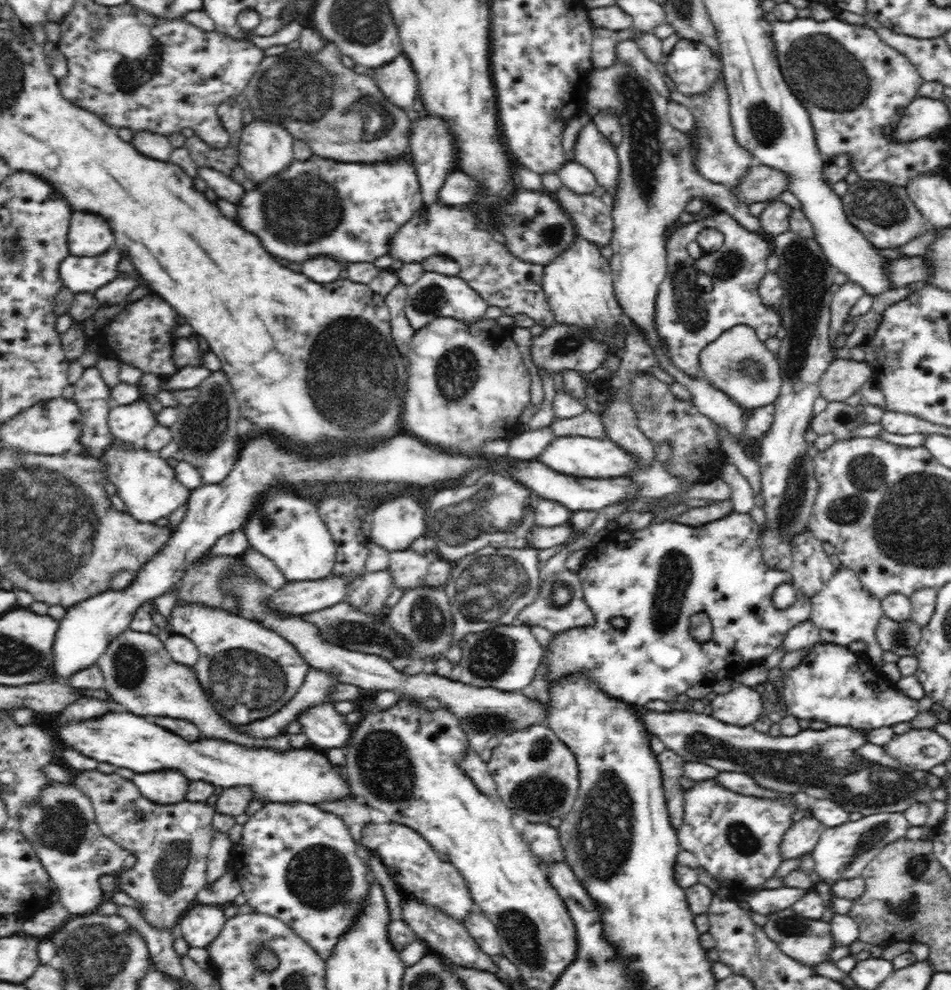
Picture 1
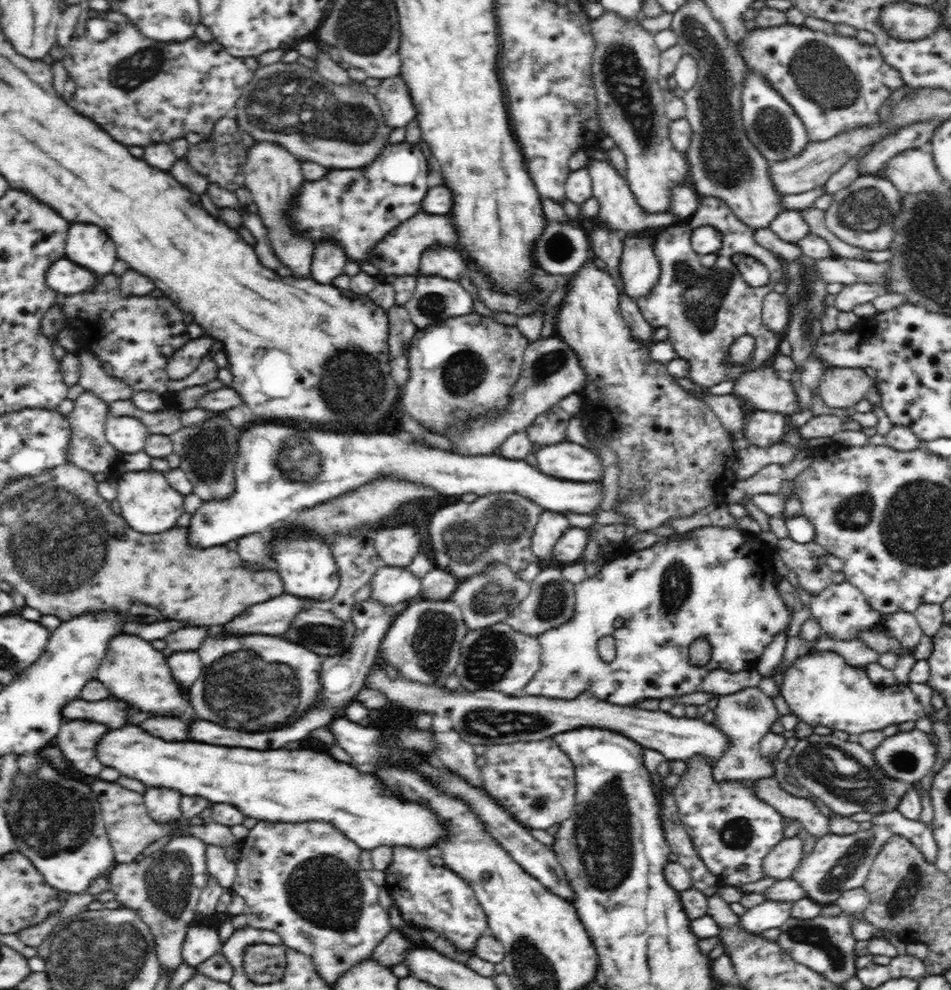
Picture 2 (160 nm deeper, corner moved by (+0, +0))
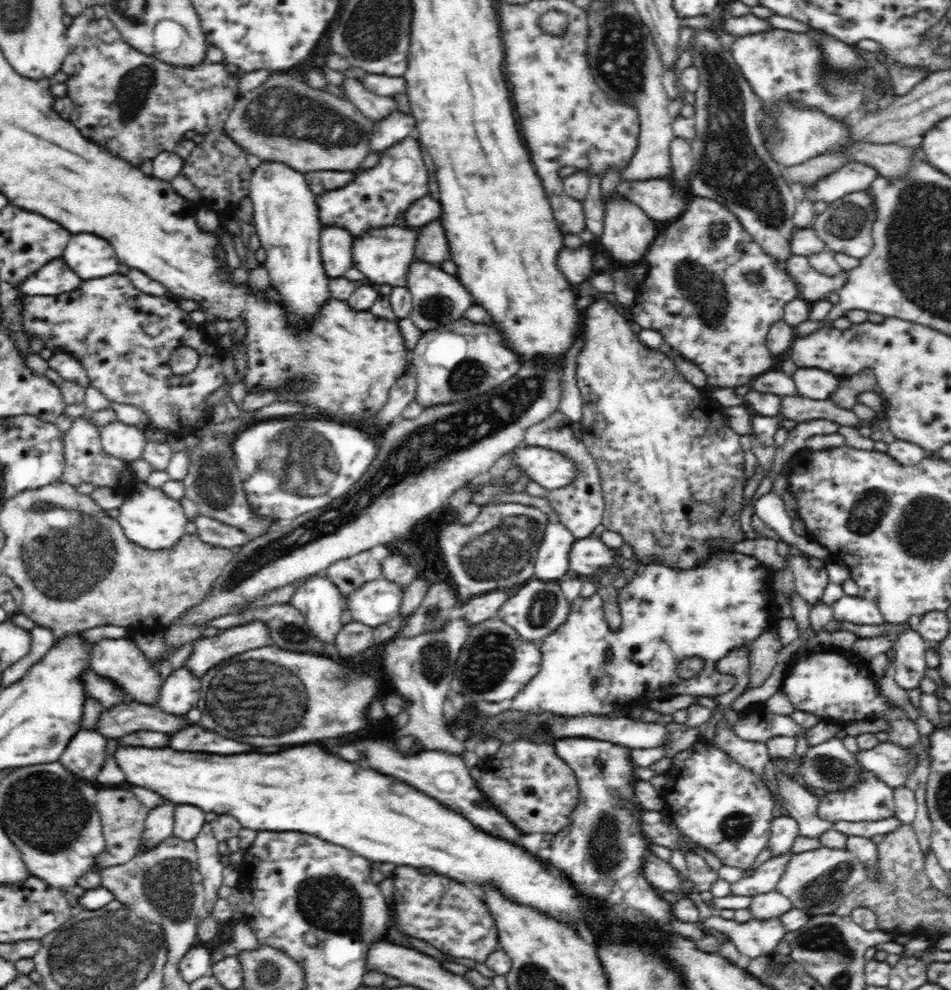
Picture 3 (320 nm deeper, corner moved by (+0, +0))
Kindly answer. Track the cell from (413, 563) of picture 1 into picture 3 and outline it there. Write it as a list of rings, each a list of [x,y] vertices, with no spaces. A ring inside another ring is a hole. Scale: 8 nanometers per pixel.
[[[384,576],[370,580],[345,598],[345,606],[352,614],[352,621],[366,627],[376,627],[400,615],[404,589]]]

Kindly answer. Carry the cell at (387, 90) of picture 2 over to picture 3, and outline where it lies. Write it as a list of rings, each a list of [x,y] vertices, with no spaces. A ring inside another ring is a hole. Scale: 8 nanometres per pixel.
[[[396,108],[388,118],[373,124],[369,152],[382,153],[386,148],[412,136],[415,131],[415,118],[412,114],[404,115]]]

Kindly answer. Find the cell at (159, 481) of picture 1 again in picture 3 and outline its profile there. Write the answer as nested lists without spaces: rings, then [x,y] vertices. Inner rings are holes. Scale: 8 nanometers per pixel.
[[[140,481],[123,499],[117,522],[122,527],[126,538],[132,543],[150,550],[164,550],[164,548],[172,548],[185,536],[186,524],[189,522],[188,516],[184,513],[180,501],[171,499],[162,489],[152,488]]]

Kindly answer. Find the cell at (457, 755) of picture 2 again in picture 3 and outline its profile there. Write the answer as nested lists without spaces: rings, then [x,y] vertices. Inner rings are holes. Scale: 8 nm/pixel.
[[[451,617],[444,620],[440,628],[427,629],[418,636],[406,638],[400,632],[386,643],[383,665],[392,676],[393,690],[403,697],[407,704],[408,723],[397,728],[396,736],[412,735],[419,740],[424,750],[446,751],[463,756],[470,742],[462,742],[452,735],[452,725],[444,718],[444,702],[450,694],[456,663],[463,644],[466,644],[472,624],[463,618]]]

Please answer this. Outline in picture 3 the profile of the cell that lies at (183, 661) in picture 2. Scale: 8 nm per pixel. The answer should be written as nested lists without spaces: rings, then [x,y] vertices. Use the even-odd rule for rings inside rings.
[[[181,666],[164,680],[157,698],[157,707],[162,712],[180,717],[180,714],[197,708],[200,688],[201,680],[194,677],[186,666]]]

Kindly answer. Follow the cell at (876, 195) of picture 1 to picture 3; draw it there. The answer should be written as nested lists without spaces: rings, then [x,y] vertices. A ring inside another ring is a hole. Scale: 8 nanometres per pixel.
[[[870,190],[848,194],[841,199],[834,200],[823,213],[813,222],[813,229],[818,238],[835,254],[851,254],[856,258],[864,258],[873,247],[873,224],[875,222],[873,198]]]

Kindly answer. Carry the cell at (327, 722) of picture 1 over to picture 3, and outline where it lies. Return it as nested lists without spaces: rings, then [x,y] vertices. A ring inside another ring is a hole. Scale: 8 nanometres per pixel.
[[[356,736],[354,740],[359,739],[365,744],[366,749],[363,752],[365,756],[362,764],[370,769],[380,770],[382,774],[396,777],[404,781],[410,786],[414,786],[422,792],[426,792],[428,796],[436,798],[438,802],[442,802],[444,806],[448,806],[450,810],[462,814],[478,829],[498,838],[506,838],[509,843],[522,847],[524,851],[530,851],[520,844],[520,835],[522,832],[518,830],[505,814],[502,814],[497,808],[492,806],[492,802],[479,789],[478,782],[472,779],[470,771],[464,763],[464,759],[460,755],[448,753],[446,751],[422,750],[416,754],[401,755],[398,753],[394,744],[388,742],[388,739]]]

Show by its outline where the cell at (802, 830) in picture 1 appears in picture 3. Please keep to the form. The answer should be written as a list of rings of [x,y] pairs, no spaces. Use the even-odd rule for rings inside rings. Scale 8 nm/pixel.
[[[790,850],[786,854],[770,857],[757,870],[749,872],[738,882],[731,884],[731,894],[754,897],[774,891],[793,854]]]

